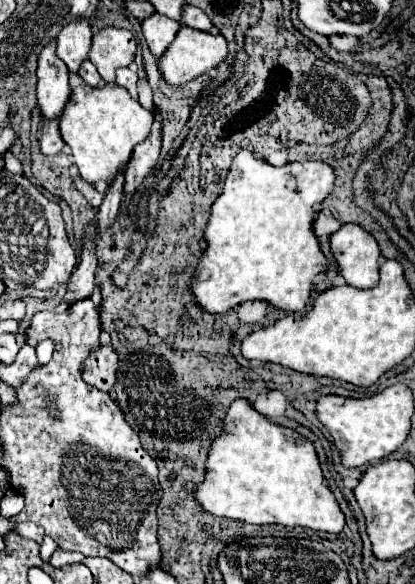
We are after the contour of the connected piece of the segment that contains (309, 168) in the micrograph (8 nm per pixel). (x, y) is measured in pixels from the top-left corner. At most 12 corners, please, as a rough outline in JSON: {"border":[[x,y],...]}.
{"border":[[238,152],[190,292],[302,312],[328,268],[324,162]]}

